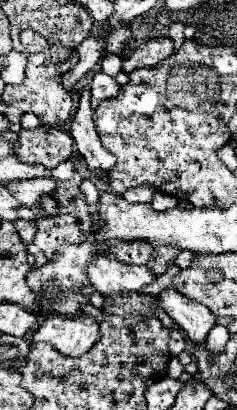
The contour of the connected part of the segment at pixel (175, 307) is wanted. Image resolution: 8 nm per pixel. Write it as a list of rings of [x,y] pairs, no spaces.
[[[172,285],[168,289],[162,289],[158,299],[162,309],[170,315],[172,321],[176,321],[180,329],[186,331],[190,341],[194,343],[206,341],[208,331],[216,325],[216,317],[210,313],[208,307],[180,295]]]

